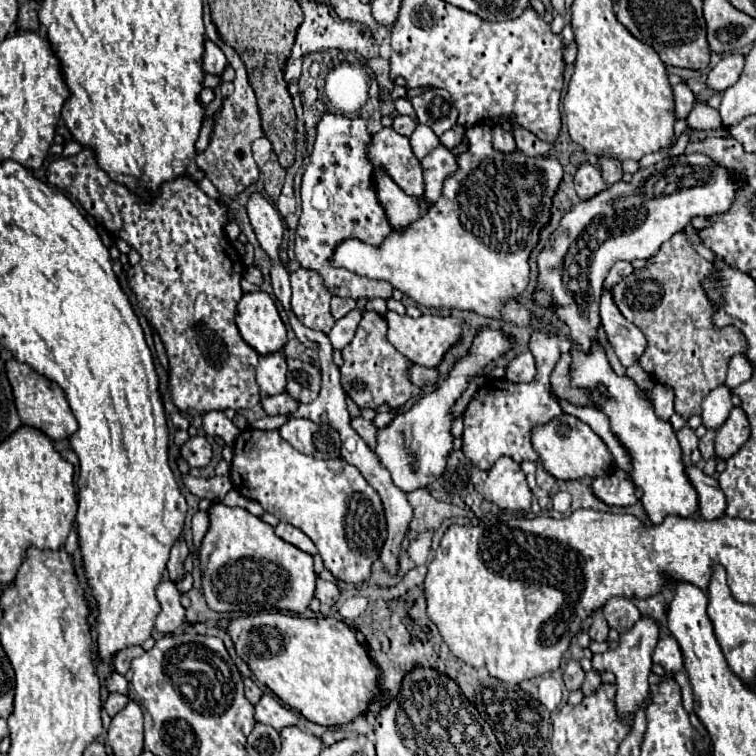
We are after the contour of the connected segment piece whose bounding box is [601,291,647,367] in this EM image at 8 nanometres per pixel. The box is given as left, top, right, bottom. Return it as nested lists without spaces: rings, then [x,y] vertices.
[[[611,291],[601,295],[601,323],[607,331],[609,343],[615,349],[615,355],[619,357],[619,361],[625,367],[639,361],[639,357],[647,349],[647,339],[637,325],[629,323],[617,311],[617,305],[611,299]]]

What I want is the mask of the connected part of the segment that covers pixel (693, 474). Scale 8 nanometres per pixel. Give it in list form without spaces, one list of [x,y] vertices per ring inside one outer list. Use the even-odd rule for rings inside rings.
[[[693,465],[687,467],[687,475],[699,493],[699,515],[707,521],[725,517],[727,499],[725,499],[725,493],[721,491],[719,483],[713,477],[707,477],[701,469],[697,469]]]

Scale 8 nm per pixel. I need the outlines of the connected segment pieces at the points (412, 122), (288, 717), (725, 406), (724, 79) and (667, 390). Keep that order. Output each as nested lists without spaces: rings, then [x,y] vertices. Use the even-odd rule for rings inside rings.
[[[397,115],[397,117],[393,119],[393,129],[395,129],[397,133],[405,135],[405,137],[411,137],[411,133],[415,131],[415,127],[417,127],[417,125],[419,125],[419,123],[417,123],[417,119],[413,119],[413,117]]]
[[[263,695],[261,701],[255,705],[255,719],[259,723],[263,723],[263,725],[273,727],[275,731],[281,731],[281,729],[285,729],[289,725],[297,725],[299,723],[297,715],[291,709],[283,707],[271,695]]]
[[[721,385],[717,389],[713,389],[701,403],[701,417],[703,417],[703,425],[707,429],[717,429],[725,423],[725,419],[729,417],[733,403],[731,403],[731,389],[727,385]]]
[[[729,55],[729,57],[723,57],[707,75],[707,87],[717,91],[717,93],[723,93],[725,89],[729,89],[731,85],[737,83],[739,75],[741,75],[741,69],[743,69],[743,61],[745,57],[743,55]]]
[[[657,383],[653,389],[651,389],[651,399],[653,399],[653,405],[655,405],[655,415],[659,417],[659,419],[669,419],[673,413],[675,413],[675,409],[673,409],[673,401],[675,401],[675,393],[673,393],[673,389],[669,387],[669,385],[661,385],[661,383]]]

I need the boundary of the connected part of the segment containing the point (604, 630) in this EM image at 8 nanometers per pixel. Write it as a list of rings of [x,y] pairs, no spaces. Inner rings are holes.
[[[597,609],[593,613],[593,625],[589,629],[589,635],[591,639],[595,641],[605,641],[607,639],[607,633],[609,633],[609,625],[605,621],[605,615],[603,615],[603,609]]]

